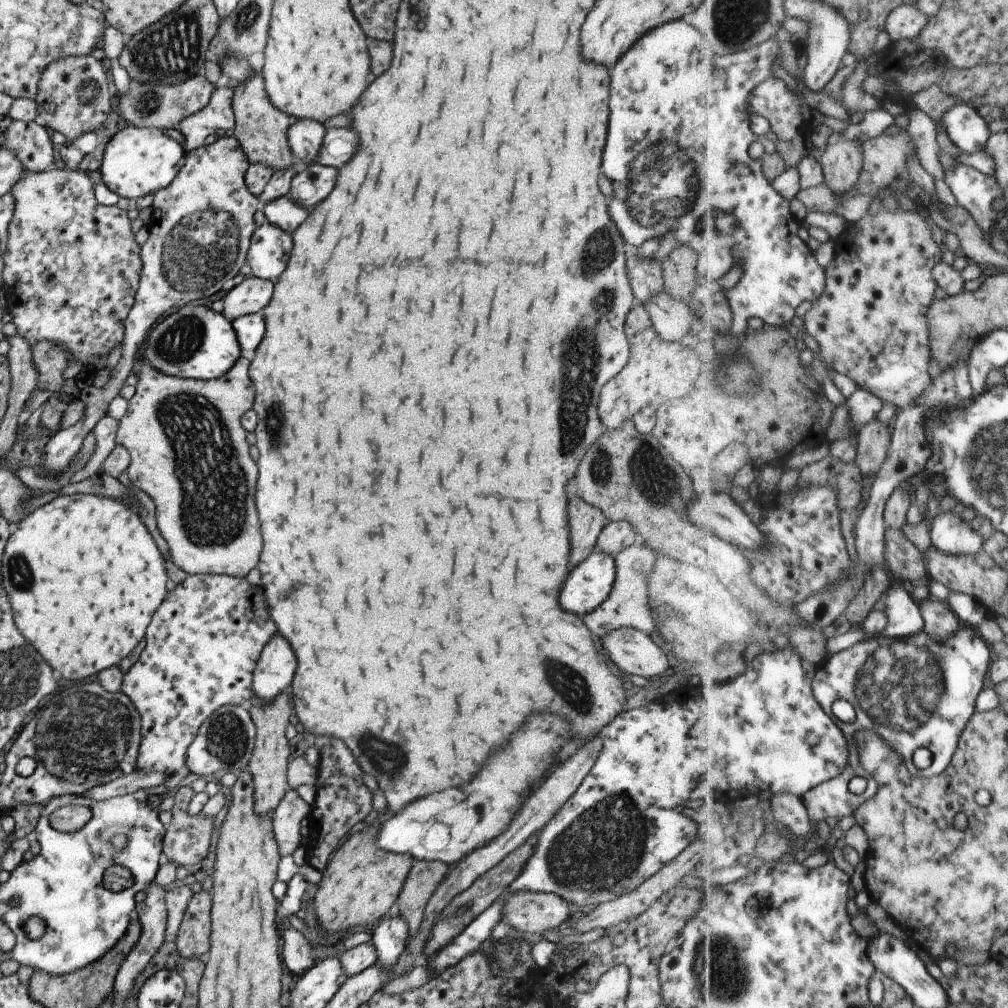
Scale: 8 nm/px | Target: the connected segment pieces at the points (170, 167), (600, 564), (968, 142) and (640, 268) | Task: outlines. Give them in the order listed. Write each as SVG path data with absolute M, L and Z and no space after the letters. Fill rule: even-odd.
M128 124L105 144L99 168L101 180L120 197L154 195L176 178L187 153L184 135L178 129L138 128Z
M594 550L570 572L560 590L560 606L578 616L595 611L610 596L615 574L614 559L605 552Z
M970 104L958 105L946 112L944 118L946 120L942 122L942 126L948 130L951 141L962 152L976 154L986 151L991 143L992 130L976 108Z
M630 254L627 258L627 273L636 302L645 304L654 294L664 292L661 262Z

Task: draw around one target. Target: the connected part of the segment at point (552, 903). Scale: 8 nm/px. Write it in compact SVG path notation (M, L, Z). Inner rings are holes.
M518 891L503 900L501 920L520 932L559 929L573 919L568 902L552 893Z

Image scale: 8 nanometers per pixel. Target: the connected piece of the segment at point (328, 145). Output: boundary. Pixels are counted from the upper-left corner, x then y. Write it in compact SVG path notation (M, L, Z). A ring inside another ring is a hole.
M328 128L316 163L342 168L356 154L356 146L358 146L358 136L352 130Z

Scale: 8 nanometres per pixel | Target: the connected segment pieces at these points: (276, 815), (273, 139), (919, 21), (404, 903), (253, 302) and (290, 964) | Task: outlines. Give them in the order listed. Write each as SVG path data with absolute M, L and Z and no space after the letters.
M288 789L282 800L273 812L273 831L281 856L292 855L296 848L302 845L300 835L300 822L309 816L311 805L307 804L296 792L296 789Z
M256 71L233 90L232 108L235 116L234 136L245 155L248 155L250 165L264 163L276 172L294 164L295 158L287 139L292 120L272 104L264 86L262 72Z
M916 3L900 6L895 12L892 12L886 26L890 43L919 39L928 26L929 20L930 18Z
M414 861L395 906L395 909L398 909L408 921L408 941L420 928L427 902L446 876L446 872L448 872L448 864L445 862Z
M248 277L226 293L221 313L232 322L242 315L260 312L270 302L272 292L274 284L270 280Z
M286 925L284 932L284 946L282 946L282 958L288 970L296 977L302 976L312 965L316 964L312 944L306 934Z

